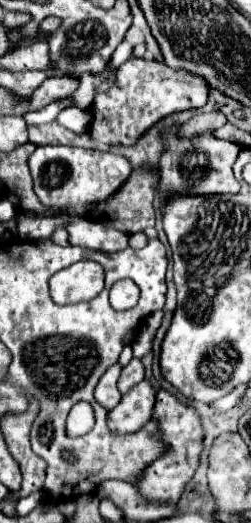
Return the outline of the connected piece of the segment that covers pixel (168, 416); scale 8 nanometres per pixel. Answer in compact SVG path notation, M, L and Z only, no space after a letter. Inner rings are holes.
M159 390L156 394L156 402L153 410L153 420L157 422L161 442L167 444L167 450L163 456L153 460L145 470L141 480L135 484L137 492L144 498L151 501L171 502L177 504L185 484L193 478L197 464L199 464L199 454L203 450L203 428L201 420L195 408L189 408L181 404L174 395L165 390Z

